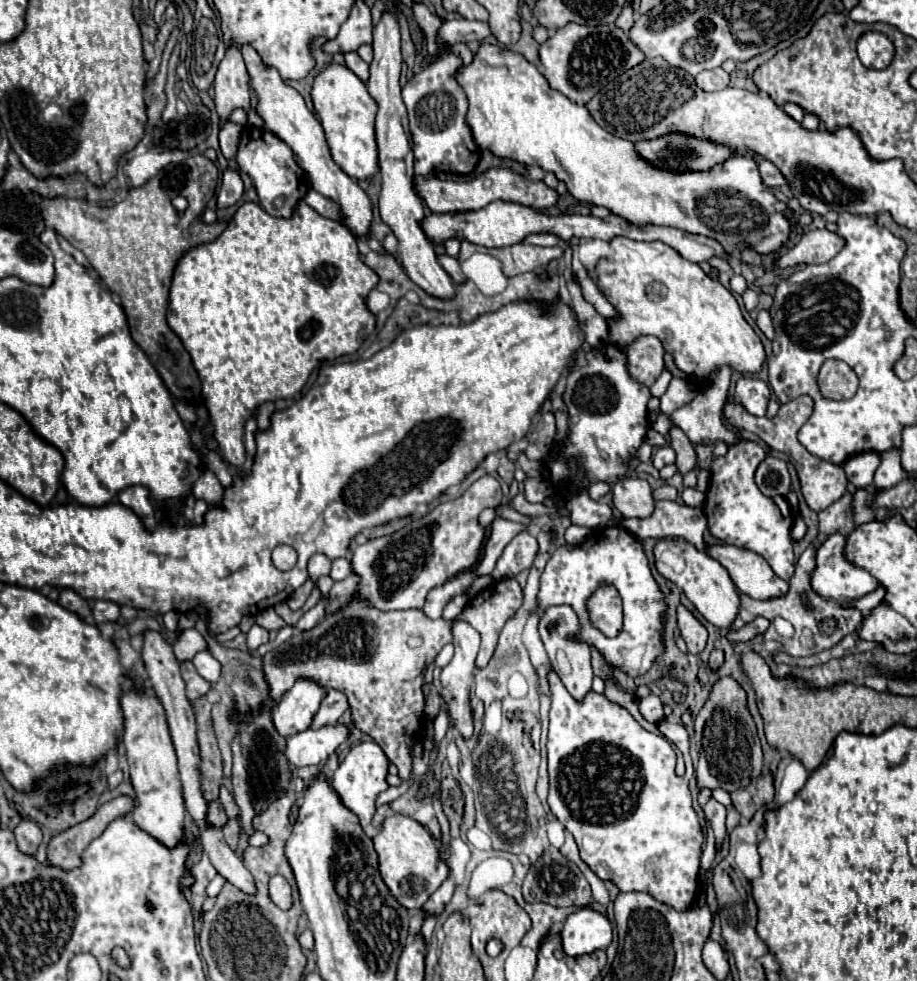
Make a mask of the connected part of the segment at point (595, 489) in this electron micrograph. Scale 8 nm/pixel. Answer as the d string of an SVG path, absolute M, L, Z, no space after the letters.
M591 482L587 486L587 494L591 500L599 500L607 492L609 492L609 484L605 484L605 482Z

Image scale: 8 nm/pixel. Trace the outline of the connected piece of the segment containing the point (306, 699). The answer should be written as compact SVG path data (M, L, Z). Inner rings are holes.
M297 680L285 698L275 706L271 722L281 736L293 736L307 730L313 714L319 710L325 690L309 680Z

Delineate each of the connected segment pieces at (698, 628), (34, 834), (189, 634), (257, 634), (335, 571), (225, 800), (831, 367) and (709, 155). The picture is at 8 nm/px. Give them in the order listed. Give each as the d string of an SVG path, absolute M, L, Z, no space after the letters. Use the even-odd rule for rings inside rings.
M683 604L677 606L677 624L679 624L679 632L687 644L687 650L691 654L699 654L707 644L705 626Z
M21 820L17 826L15 826L15 838L17 838L17 846L21 852L25 854L35 854L37 846L41 844L41 828L31 822L31 820Z
M189 628L189 630L181 632L181 636L175 642L175 658L177 658L177 662L185 662L185 660L191 660L197 652L201 652L205 648L207 648L205 638L195 628Z
M253 626L253 628L247 632L247 646L249 646L251 652L257 650L261 644L267 644L267 642L269 642L269 634L267 634L265 628Z
M347 558L333 560L333 568L331 568L331 574L329 574L333 580L343 580L349 574L351 574L351 560L347 560Z
M221 786L221 790L219 790L219 800L221 800L221 804L223 804L229 818L235 818L239 814L239 808L237 808L235 800L233 800L233 796L229 794L229 790L225 786Z
M825 360L819 372L819 390L827 400L849 400L857 392L857 376L845 362Z
M667 134L665 138L639 142L635 146L645 160L675 170L707 170L733 156L733 150L727 146L701 142L699 138L689 138L685 134Z

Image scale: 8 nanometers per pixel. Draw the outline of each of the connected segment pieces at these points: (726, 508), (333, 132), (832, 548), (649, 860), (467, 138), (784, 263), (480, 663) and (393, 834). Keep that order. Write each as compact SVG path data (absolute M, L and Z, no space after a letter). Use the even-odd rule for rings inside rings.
M741 438L729 444L729 452L725 456L713 458L711 484L705 502L705 516L711 534L715 538L723 540L725 544L745 548L763 556L779 578L789 580L795 570L795 556L793 556L793 542L791 542L793 516L787 516L787 528L785 528L785 516L781 514L779 506L771 498L767 498L753 480L755 468L765 456L767 454L759 442Z
M331 62L325 70L321 70L315 76L311 98L319 114L319 122L325 130L325 140L335 164L341 166L341 170L355 180L375 176L379 170L375 128L373 128L377 102L369 96L363 80L357 78L357 74L353 74L345 64Z
M831 534L825 542L817 546L815 552L815 570L811 572L811 588L815 594L823 598L833 598L833 600L855 600L861 598L873 590L877 590L877 580L861 568L855 568L843 558L843 546L845 546L845 536L841 534Z
M553 668L549 670L547 680L553 700L547 742L551 812L573 834L583 862L601 880L613 882L621 892L647 892L655 900L661 900L675 910L691 908L697 892L703 828L691 806L691 794L687 786L689 778L693 776L693 764L685 728L663 720L657 724L661 734L651 734L643 730L621 704L611 702L605 694L589 690L583 700L575 700ZM671 742L685 756L687 772L683 778L675 774L675 750L671 748Z
M441 54L441 58L435 58L435 62L417 72L403 88L409 130L415 142L415 174L471 174L477 164L477 146L471 138L469 126L465 126L465 92L455 82L459 66L461 60L455 54Z
M809 230L803 238L789 250L789 254L779 258L779 268L799 266L799 264L823 264L841 252L845 240L829 230Z
M505 580L505 582L495 582L493 586L485 588L481 594L477 594L471 604L463 610L463 614L459 616L461 620L467 620L479 634L481 634L481 650L479 656L476 657L476 668L482 669L489 664L495 648L497 648L497 640L499 640L499 632L505 626L505 622L519 610L523 600L523 592L521 586L517 584L517 580Z
M393 814L385 818L381 828L383 830L373 838L375 852L379 856L379 874L393 898L403 908L421 908L427 902L427 898L441 886L449 872L447 864L439 860L437 840L431 838L427 828L403 814Z

